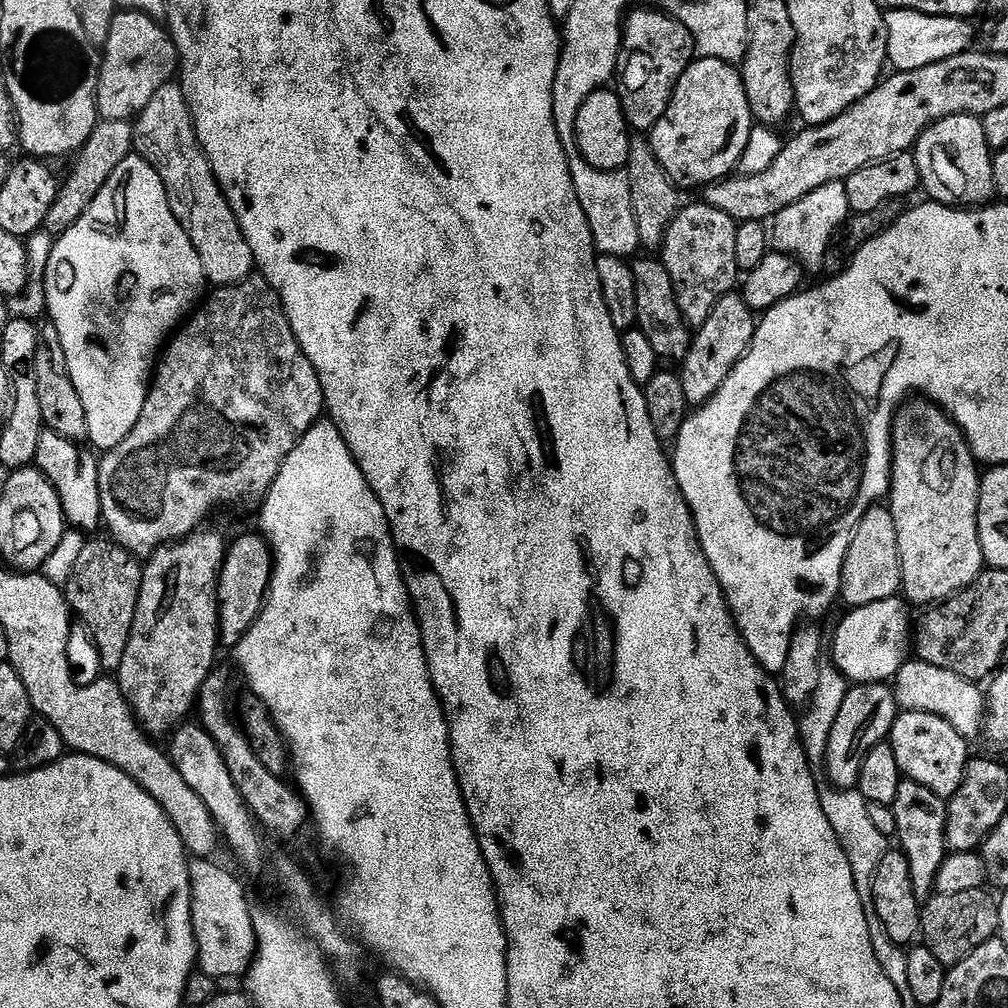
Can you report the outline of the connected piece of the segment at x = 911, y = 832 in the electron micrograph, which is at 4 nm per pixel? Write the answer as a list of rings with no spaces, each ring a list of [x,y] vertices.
[[[901,779],[898,786],[898,798],[890,805],[892,824],[896,827],[896,836],[900,839],[899,851],[908,859],[908,873],[912,879],[912,893],[923,902],[933,895],[938,878],[938,870],[944,857],[949,855],[948,843],[944,837],[948,805],[945,797],[926,790],[918,782]]]

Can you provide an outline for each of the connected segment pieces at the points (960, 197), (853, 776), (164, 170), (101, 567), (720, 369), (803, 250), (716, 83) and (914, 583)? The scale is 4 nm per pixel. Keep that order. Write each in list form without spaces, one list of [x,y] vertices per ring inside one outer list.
[[[951,116],[935,120],[916,139],[914,155],[923,191],[928,191],[935,203],[970,209],[987,205],[996,196],[992,169],[994,152],[986,142],[981,117]]]
[[[887,683],[857,684],[849,687],[846,702],[842,702],[842,710],[838,710],[838,718],[834,722],[834,730],[830,730],[830,742],[824,755],[823,775],[828,775],[827,783],[833,788],[856,788],[860,779],[860,767],[874,746],[885,743],[891,737],[892,727],[896,721],[898,709],[896,693]]]
[[[169,82],[150,98],[150,106],[142,110],[134,121],[132,146],[162,178],[170,210],[186,230],[198,258],[202,261],[205,281],[212,286],[240,284],[253,275],[256,259],[242,234],[242,226],[224,197],[214,170],[196,137],[196,124],[192,120],[192,107],[179,83]]]
[[[100,538],[89,539],[78,557],[74,574],[66,585],[66,599],[71,611],[75,615],[77,612],[84,619],[85,626],[92,631],[101,662],[116,670],[126,654],[136,607],[140,601],[142,564],[136,561],[139,559],[129,549],[121,548],[111,539],[96,539]]]
[[[729,294],[718,298],[714,310],[710,310],[710,318],[706,318],[701,328],[695,329],[692,344],[678,368],[682,390],[689,406],[706,404],[716,397],[722,382],[726,382],[740,357],[748,353],[757,323],[757,313],[746,306],[743,295]]]
[[[843,180],[830,182],[810,190],[804,198],[798,198],[792,206],[786,206],[770,221],[770,244],[773,249],[787,256],[794,257],[803,267],[805,273],[820,272],[826,250],[832,244],[832,236],[840,231],[848,219],[850,209],[846,198],[846,186]]]
[[[702,56],[693,59],[682,78],[678,78],[670,106],[666,106],[666,114],[662,114],[662,118],[658,118],[658,122],[652,127],[650,139],[658,162],[662,162],[662,170],[670,174],[672,181],[684,190],[700,190],[709,184],[727,180],[740,168],[740,159],[746,150],[746,142],[750,142],[753,127],[752,111],[746,98],[741,69],[718,58]]]
[[[912,398],[900,405],[896,410],[896,417],[892,420],[892,482],[890,485],[890,507],[894,518],[894,530],[898,530],[898,554],[902,566],[902,596],[909,605],[924,604],[931,606],[950,599],[966,586],[970,586],[980,573],[984,571],[984,555],[982,542],[978,538],[978,502],[980,501],[981,473],[978,471],[978,461],[973,456],[964,431],[954,423],[951,416],[938,404],[927,398]]]

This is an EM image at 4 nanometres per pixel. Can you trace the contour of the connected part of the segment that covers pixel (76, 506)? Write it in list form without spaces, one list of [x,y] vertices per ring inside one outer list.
[[[45,430],[38,438],[38,454],[34,464],[42,474],[46,474],[54,490],[58,490],[65,521],[73,529],[85,534],[99,533],[96,531],[102,528],[100,515],[102,502],[100,501],[100,461],[97,453],[70,438],[62,438],[62,434]]]

